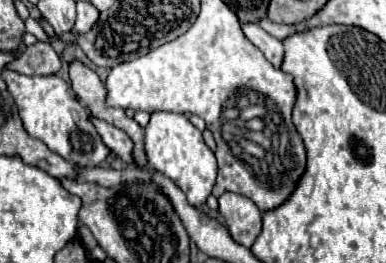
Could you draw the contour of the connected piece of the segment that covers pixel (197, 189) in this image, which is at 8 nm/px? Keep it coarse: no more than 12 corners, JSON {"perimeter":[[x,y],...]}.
{"perimeter":[[151,113],[149,165],[193,207],[205,205],[217,161],[177,113]]}

